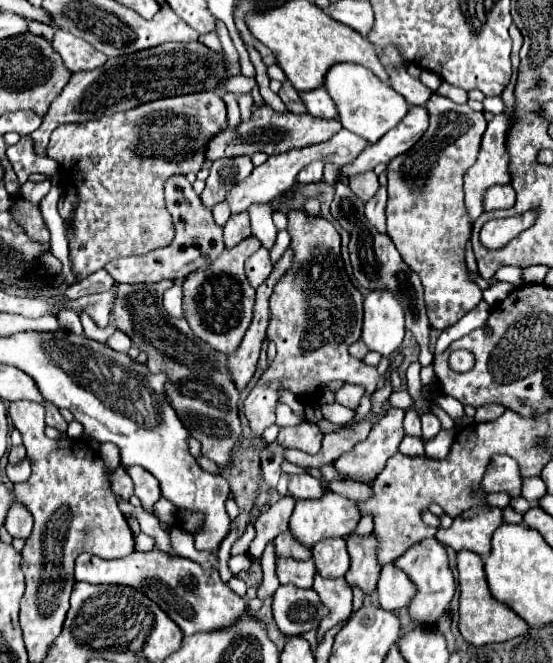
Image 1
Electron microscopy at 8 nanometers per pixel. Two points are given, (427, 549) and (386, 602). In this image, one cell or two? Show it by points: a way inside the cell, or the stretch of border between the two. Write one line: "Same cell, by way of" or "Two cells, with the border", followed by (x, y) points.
Two cells, with the border (394, 563), (416, 587), (416, 593), (413, 593), (407, 608)

